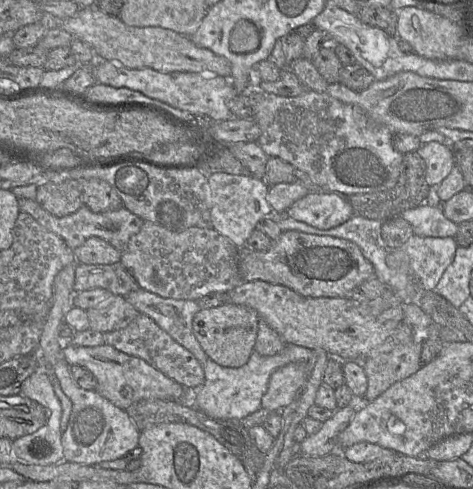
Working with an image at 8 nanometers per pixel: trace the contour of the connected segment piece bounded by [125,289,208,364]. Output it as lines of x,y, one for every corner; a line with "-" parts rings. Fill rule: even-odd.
143,289
132,291
125,298
140,314
150,317
178,344
190,351
201,364
208,359
192,329
193,318
200,310
197,301
163,298

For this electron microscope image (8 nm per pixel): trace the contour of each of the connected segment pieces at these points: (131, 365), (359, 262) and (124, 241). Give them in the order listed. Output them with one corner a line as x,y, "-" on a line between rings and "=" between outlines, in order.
63,343
63,354
67,363
89,370
97,380
96,392
120,409
145,399
161,399
183,403
186,388
144,360
125,354
112,346
102,344
96,347
73,346
=
296,230
282,231
267,251
254,251
246,245
238,249
238,267
242,282
261,280
290,288
305,297
347,297
364,281
375,275
375,270
354,242
333,236
308,234
=
20,198
18,199
18,205
20,212
29,214
41,226
58,235
72,250
81,246
90,237
99,237
122,253
127,248
130,238
140,231
144,222
125,207
95,213
83,204
76,212
70,215
56,217
43,209
35,200

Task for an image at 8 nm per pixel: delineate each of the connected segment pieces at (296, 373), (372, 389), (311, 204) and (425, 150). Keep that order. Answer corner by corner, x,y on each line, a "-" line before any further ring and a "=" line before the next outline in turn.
290,363
274,371
261,408
280,411
294,401
305,383
305,363
=
419,339
367,358
363,367
367,376
364,399
373,401
391,385
418,371
422,366
421,350
422,342
=
309,192
294,202
285,216
319,229
341,225
355,214
347,198
336,192
=
432,141
417,150
425,162
425,177
430,187
437,187
451,172
454,156
448,145

